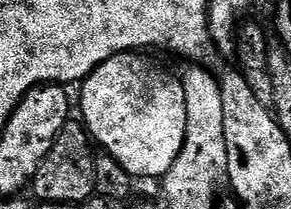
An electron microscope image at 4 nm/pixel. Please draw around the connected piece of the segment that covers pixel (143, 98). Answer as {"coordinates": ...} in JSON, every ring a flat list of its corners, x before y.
{"coordinates":[[140,52,120,53,104,61,94,73,80,82,80,120,89,131,90,138,114,157,116,164,130,177,164,178,171,171,187,135,187,99,182,78,164,73,157,65,148,61]]}

